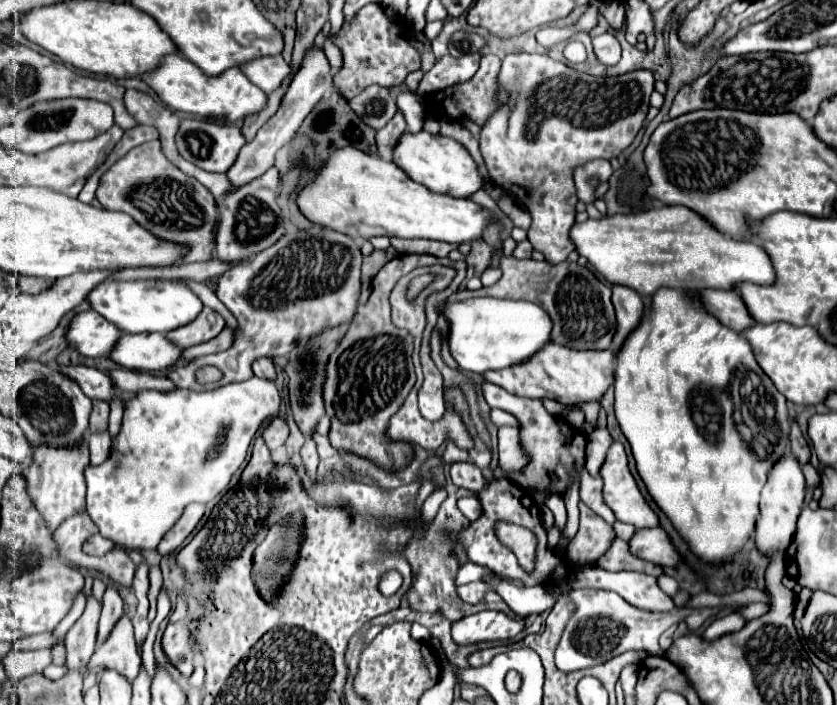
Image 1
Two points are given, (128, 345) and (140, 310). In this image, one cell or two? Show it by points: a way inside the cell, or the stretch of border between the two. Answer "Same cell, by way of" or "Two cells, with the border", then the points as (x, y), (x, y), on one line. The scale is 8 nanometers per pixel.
Two cells, with the border (123, 333), (139, 334), (157, 332), (160, 334), (166, 334)

